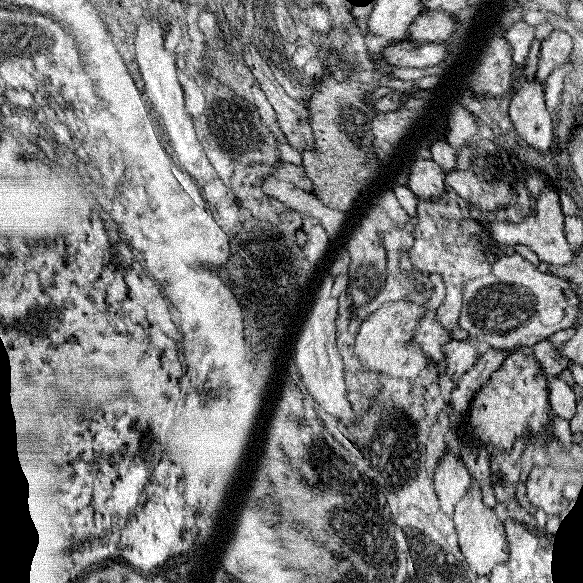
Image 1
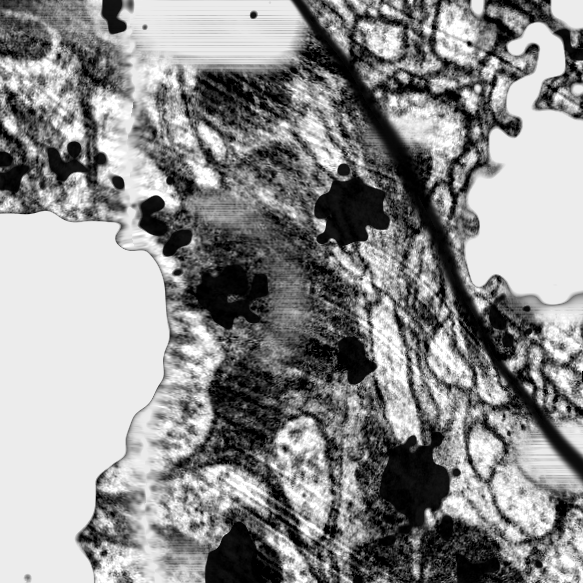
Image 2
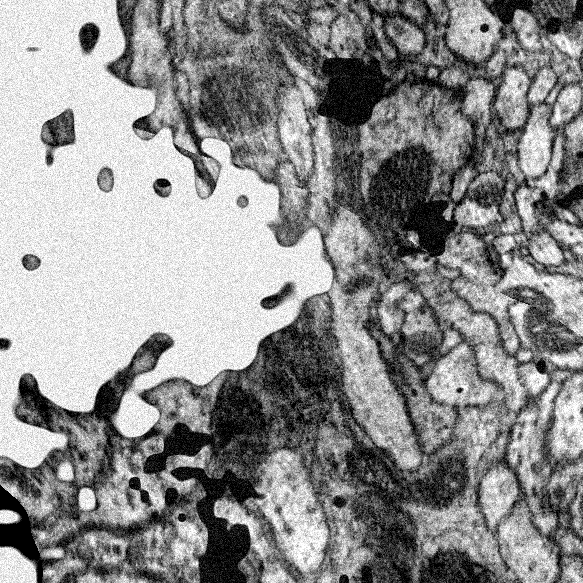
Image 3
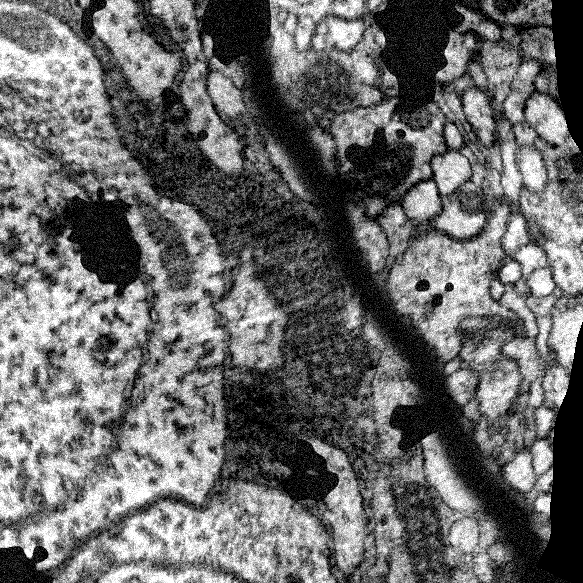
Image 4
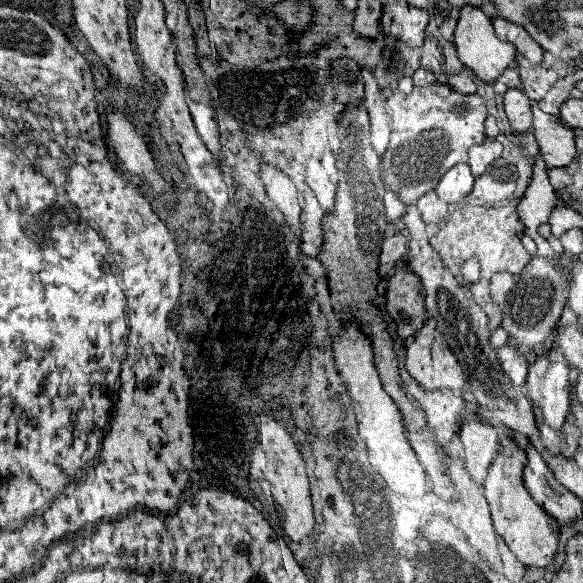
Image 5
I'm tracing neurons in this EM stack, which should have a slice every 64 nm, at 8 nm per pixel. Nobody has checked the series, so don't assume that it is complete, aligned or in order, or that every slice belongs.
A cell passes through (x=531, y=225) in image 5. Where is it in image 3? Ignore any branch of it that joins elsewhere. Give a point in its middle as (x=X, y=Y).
(x=512, y=225)

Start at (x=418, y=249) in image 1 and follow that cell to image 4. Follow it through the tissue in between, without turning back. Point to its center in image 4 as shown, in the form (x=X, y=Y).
(x=461, y=274)

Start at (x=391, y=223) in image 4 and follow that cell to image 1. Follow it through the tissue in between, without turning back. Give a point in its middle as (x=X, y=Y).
(x=406, y=196)

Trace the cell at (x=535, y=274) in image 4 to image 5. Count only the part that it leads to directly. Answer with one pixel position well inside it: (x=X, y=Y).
(x=573, y=240)

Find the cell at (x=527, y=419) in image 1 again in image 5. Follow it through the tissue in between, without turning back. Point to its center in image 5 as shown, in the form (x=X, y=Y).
(x=547, y=381)

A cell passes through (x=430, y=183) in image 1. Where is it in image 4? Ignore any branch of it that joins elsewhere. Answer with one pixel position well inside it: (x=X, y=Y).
(x=422, y=204)

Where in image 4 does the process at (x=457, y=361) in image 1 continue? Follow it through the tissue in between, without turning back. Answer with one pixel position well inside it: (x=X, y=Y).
(x=461, y=384)

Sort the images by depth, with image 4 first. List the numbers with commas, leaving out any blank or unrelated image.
4, 5, 2, 3, 1

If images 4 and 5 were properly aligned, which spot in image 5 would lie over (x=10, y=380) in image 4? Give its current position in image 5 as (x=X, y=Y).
(x=12, y=375)

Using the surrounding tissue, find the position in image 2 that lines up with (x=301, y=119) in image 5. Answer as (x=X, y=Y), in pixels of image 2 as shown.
(x=309, y=113)

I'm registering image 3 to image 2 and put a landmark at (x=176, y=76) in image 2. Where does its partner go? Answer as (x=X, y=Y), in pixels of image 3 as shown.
(x=178, y=80)

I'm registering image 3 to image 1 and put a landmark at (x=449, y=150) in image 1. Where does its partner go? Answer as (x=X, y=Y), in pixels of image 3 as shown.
(x=464, y=185)

